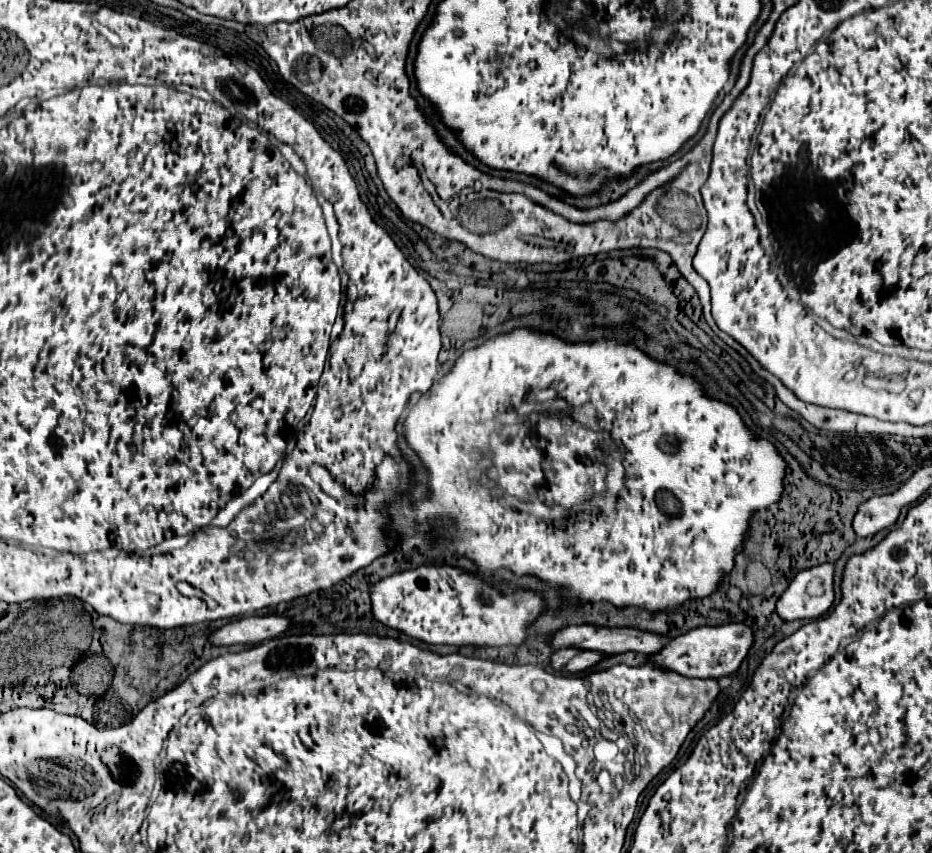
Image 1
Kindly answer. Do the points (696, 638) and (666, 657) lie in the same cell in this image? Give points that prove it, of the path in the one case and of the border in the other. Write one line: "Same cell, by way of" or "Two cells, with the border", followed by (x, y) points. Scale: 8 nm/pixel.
Same cell, by way of (681, 644)

